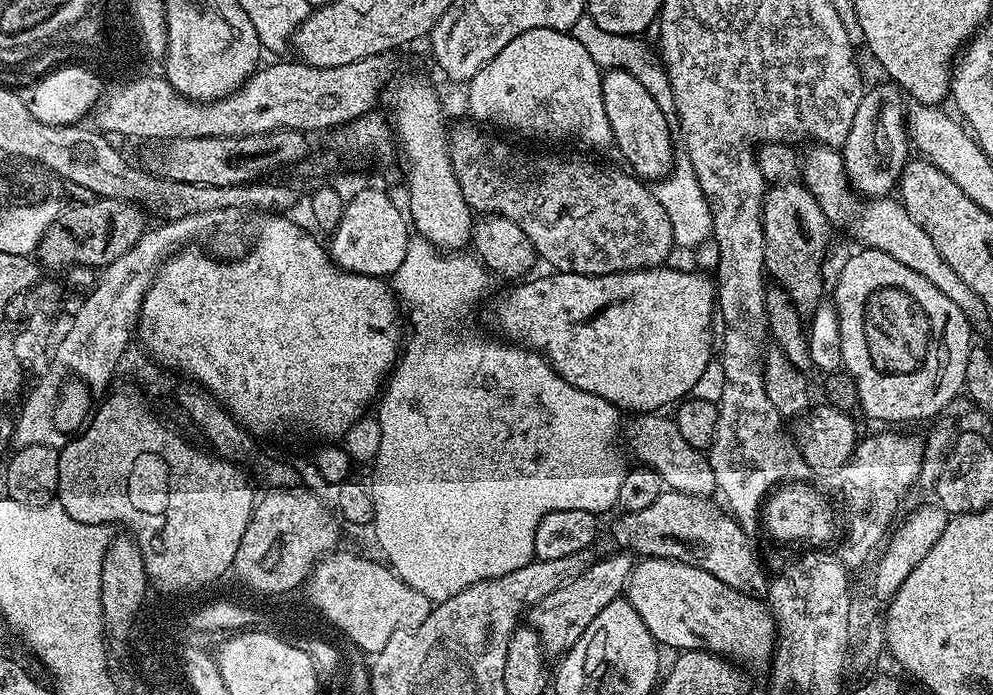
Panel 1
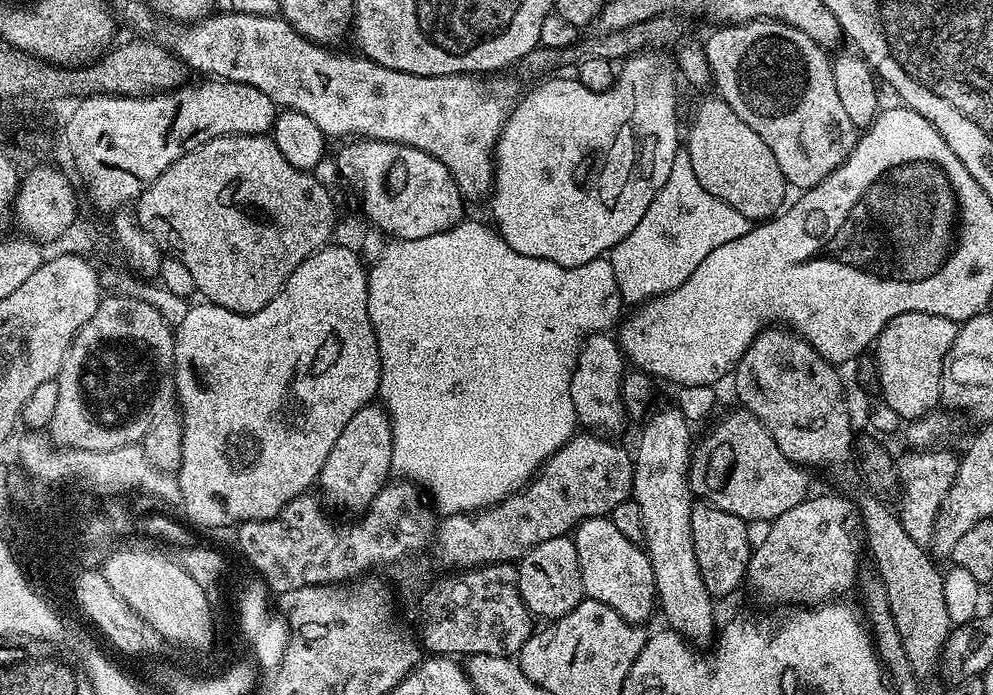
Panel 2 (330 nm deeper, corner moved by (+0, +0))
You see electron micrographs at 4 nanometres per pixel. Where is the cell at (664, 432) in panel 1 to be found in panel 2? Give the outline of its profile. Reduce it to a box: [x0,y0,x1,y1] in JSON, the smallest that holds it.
[570,331,626,430]

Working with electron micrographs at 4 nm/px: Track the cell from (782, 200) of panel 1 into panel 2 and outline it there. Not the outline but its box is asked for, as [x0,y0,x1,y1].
[686,94,790,222]

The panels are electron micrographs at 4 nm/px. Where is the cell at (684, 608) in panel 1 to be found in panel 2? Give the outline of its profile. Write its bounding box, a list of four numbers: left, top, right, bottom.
[574,516,658,625]

